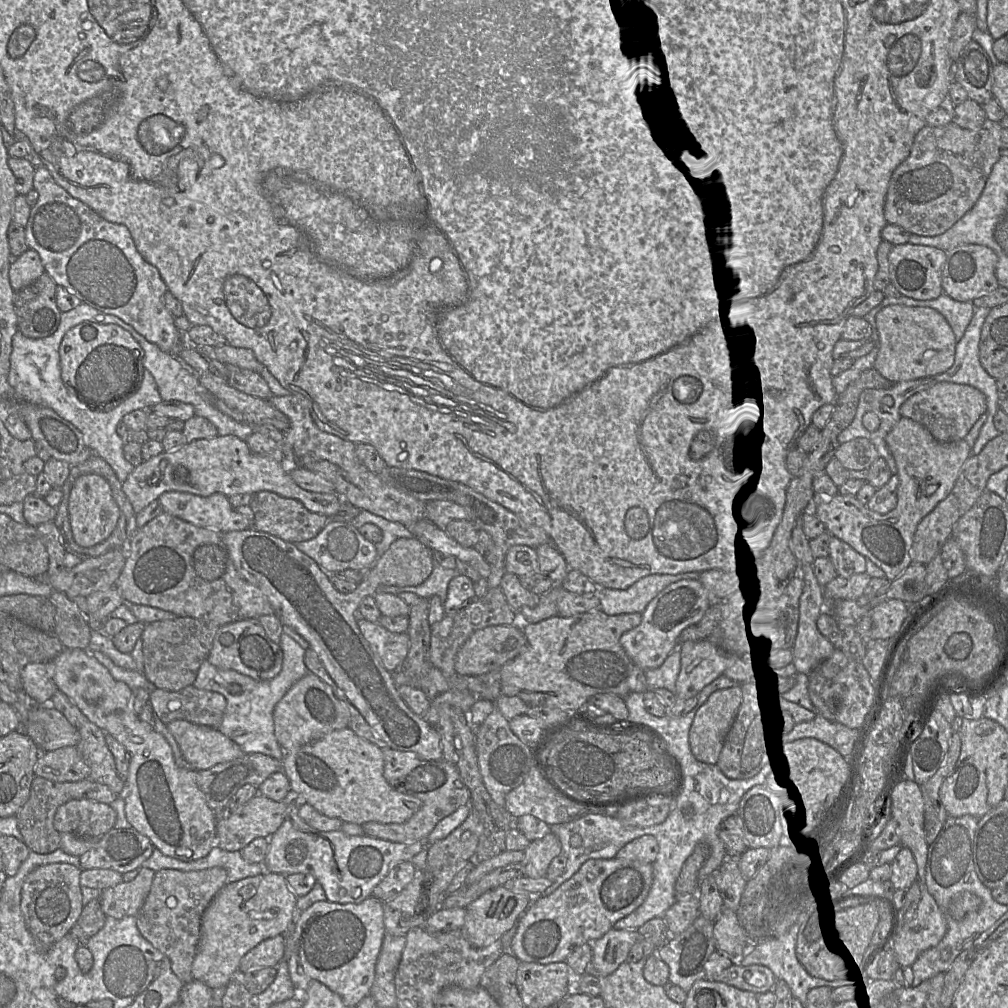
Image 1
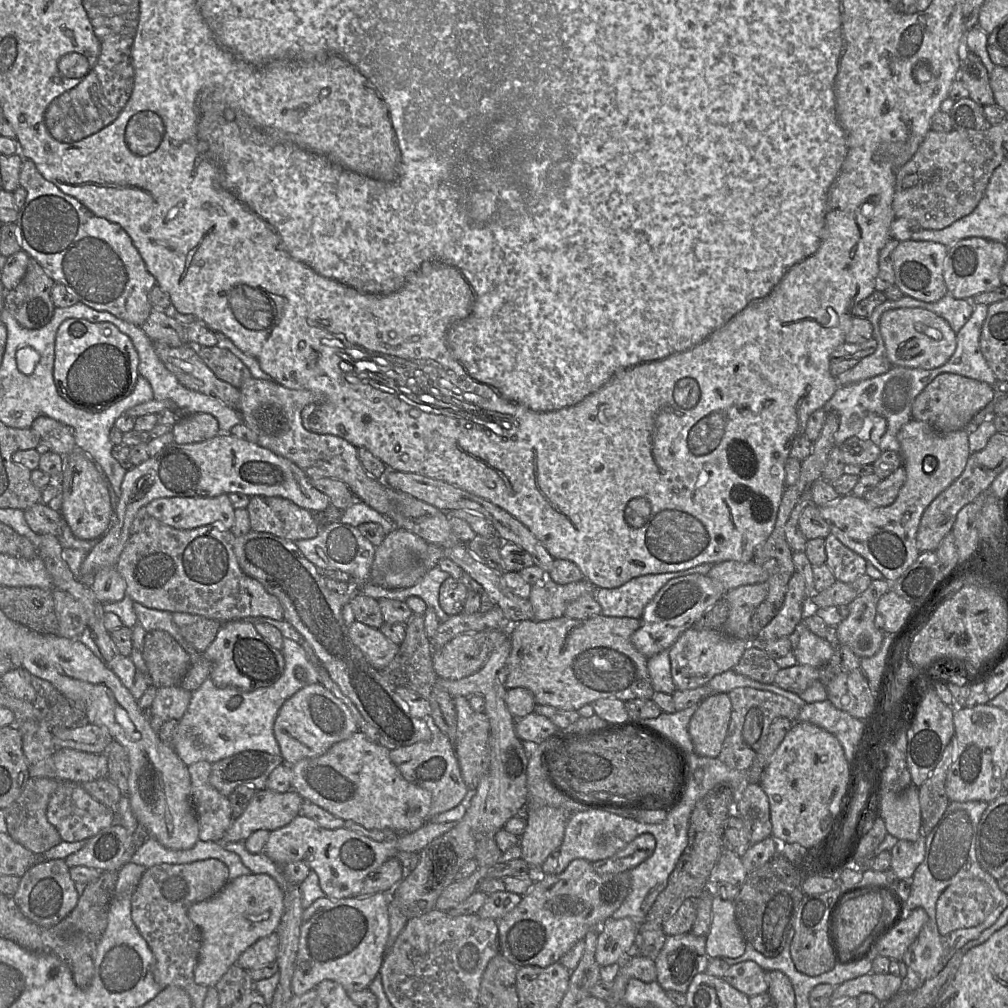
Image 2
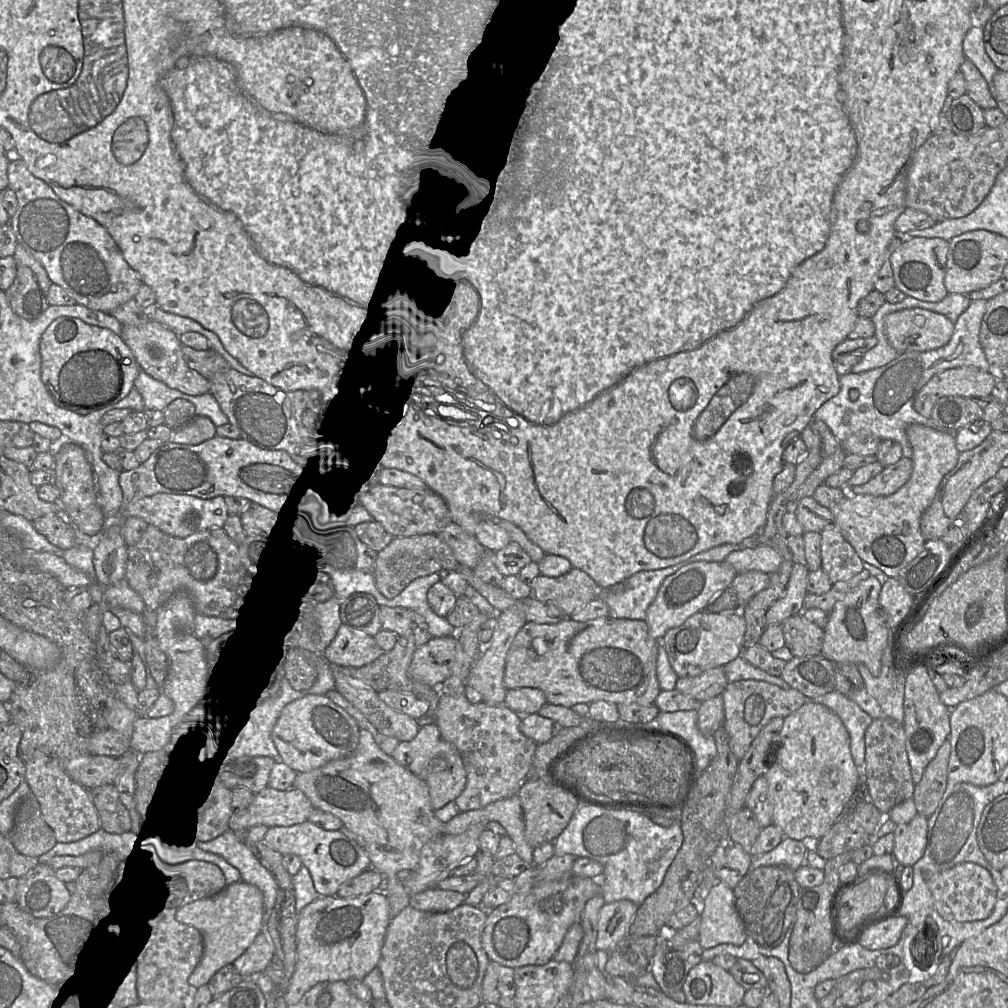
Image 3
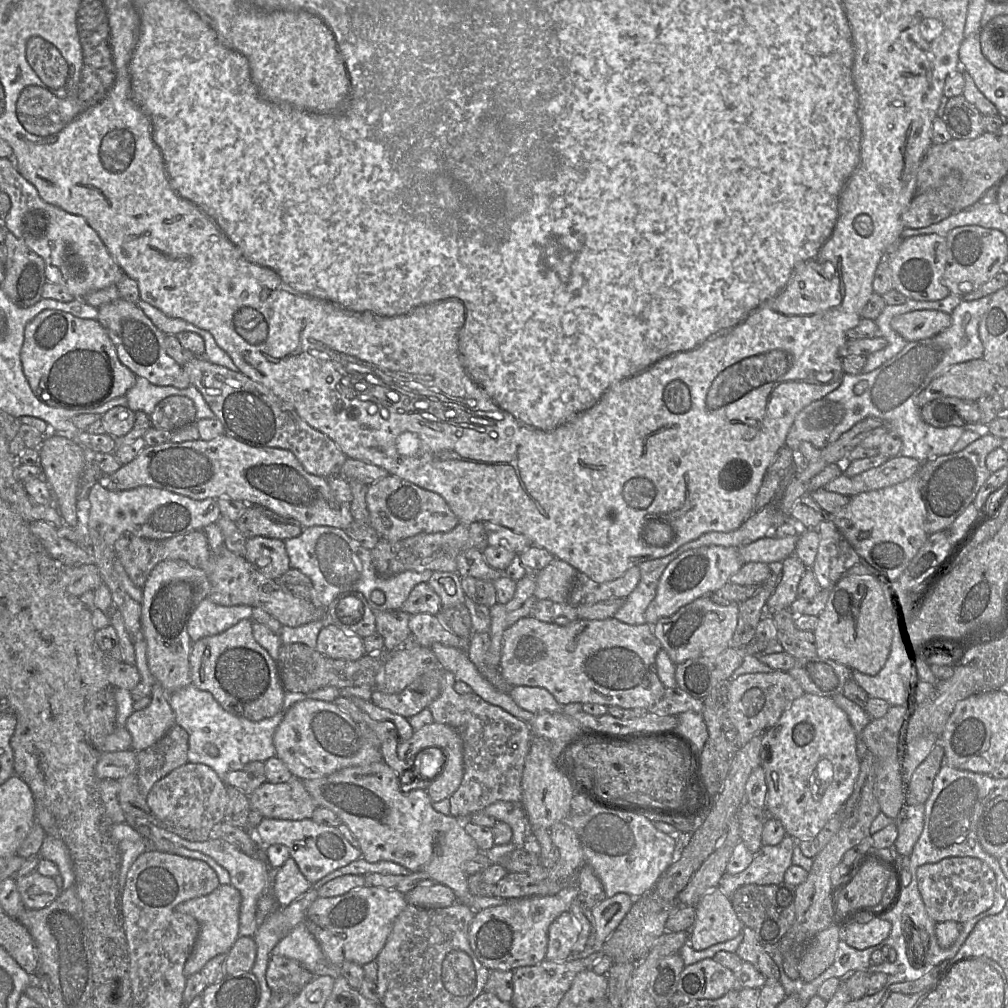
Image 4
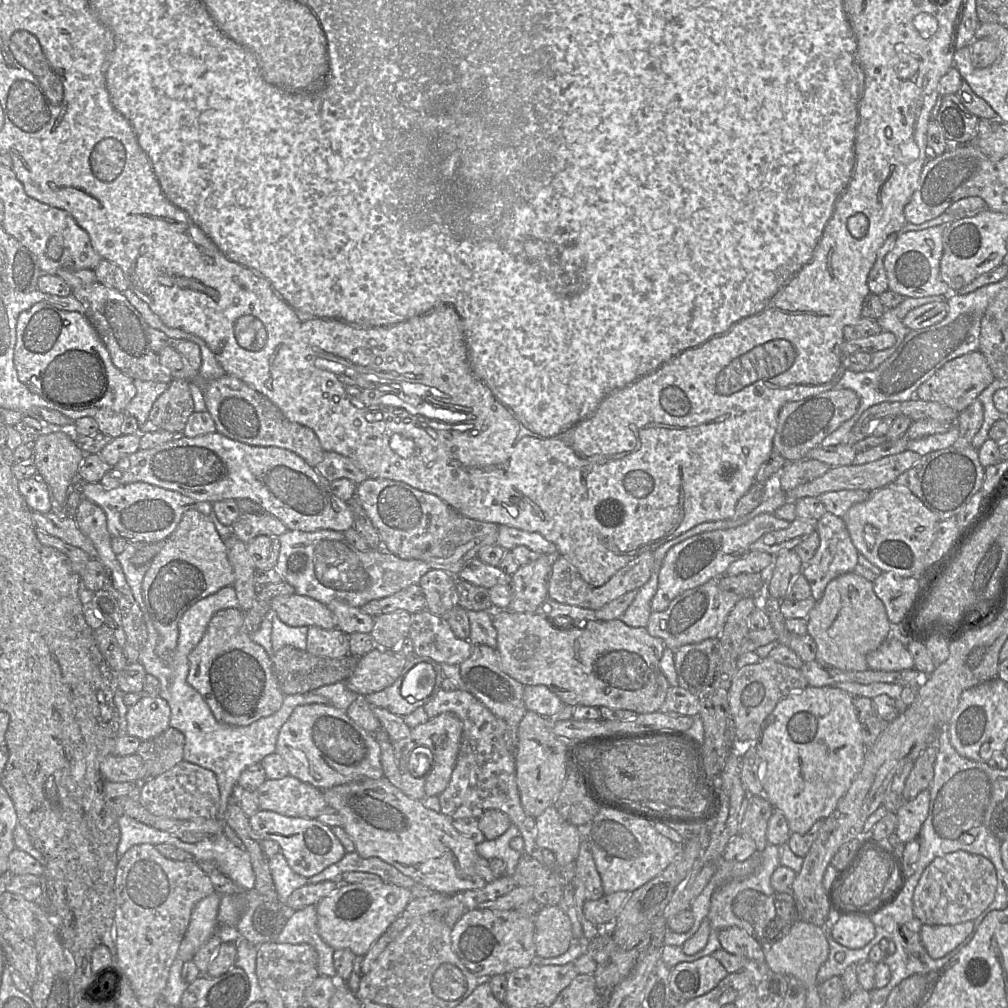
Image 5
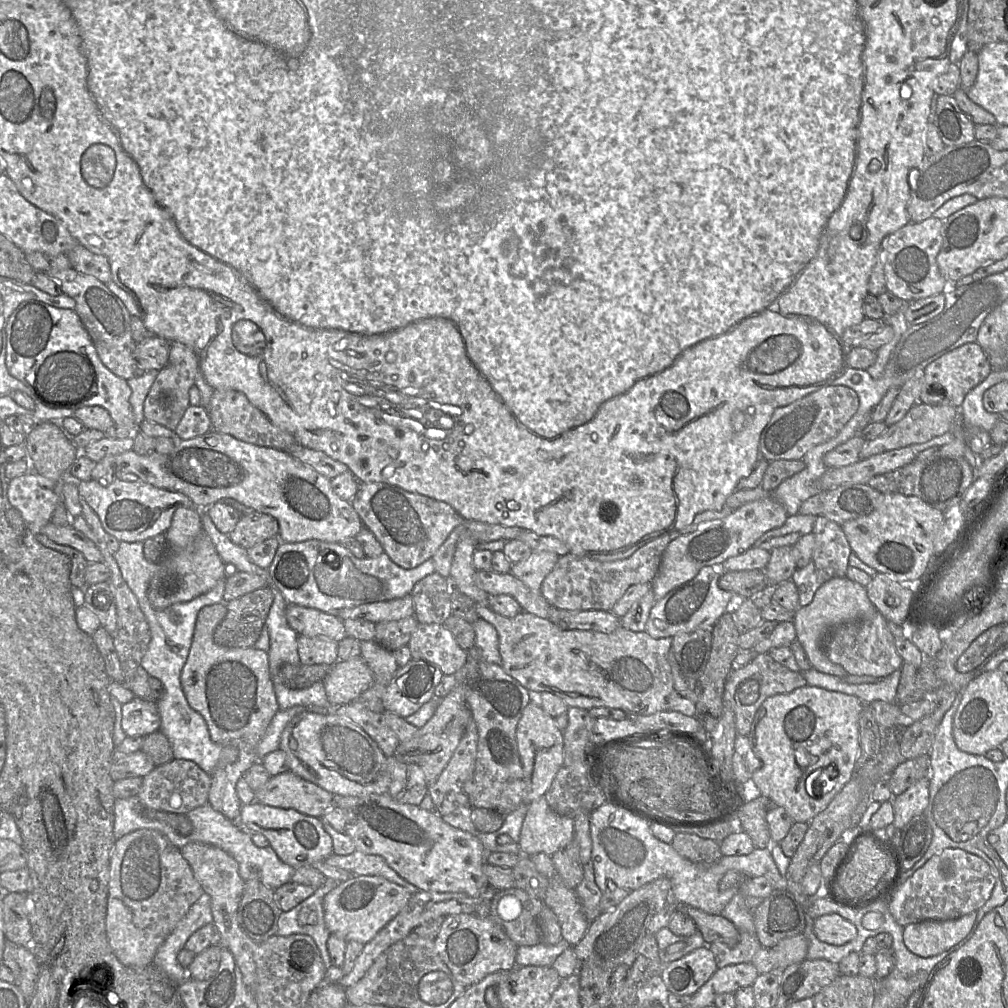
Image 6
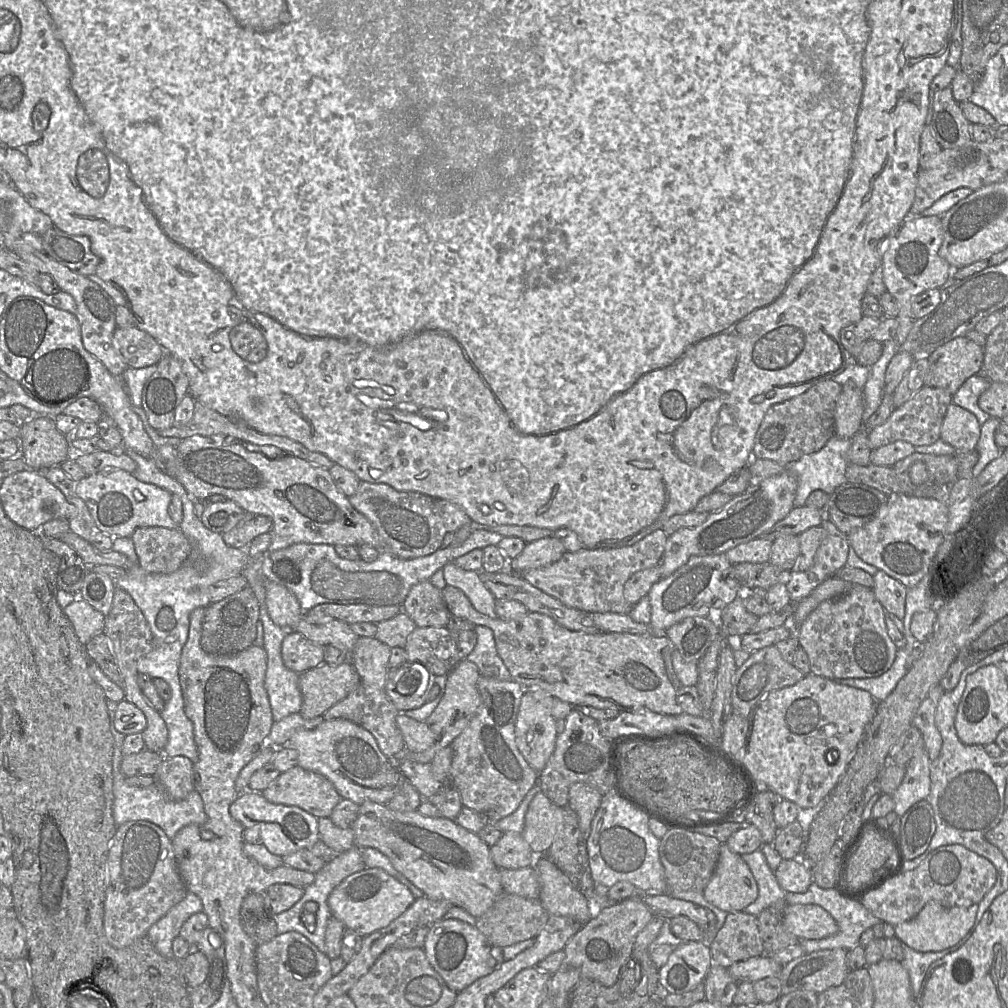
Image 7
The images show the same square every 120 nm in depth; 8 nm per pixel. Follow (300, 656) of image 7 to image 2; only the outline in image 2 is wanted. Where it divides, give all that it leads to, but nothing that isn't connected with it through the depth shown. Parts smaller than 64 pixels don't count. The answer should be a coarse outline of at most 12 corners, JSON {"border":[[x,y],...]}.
{"border":[[355,621],[353,644],[377,670],[387,667],[399,645],[379,629]]}

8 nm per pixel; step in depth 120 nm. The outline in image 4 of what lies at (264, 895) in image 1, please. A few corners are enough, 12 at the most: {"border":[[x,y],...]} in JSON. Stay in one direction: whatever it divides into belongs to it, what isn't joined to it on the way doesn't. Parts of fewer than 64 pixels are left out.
{"border":[[220,885],[176,911],[200,925],[184,965],[199,973],[239,938],[240,892]]}

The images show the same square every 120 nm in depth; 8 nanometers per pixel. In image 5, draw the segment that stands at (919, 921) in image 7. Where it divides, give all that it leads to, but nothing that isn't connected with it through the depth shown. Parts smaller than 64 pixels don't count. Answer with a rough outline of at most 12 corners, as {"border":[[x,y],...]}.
{"border":[[973,921],[922,925],[927,954],[940,959],[962,944]]}

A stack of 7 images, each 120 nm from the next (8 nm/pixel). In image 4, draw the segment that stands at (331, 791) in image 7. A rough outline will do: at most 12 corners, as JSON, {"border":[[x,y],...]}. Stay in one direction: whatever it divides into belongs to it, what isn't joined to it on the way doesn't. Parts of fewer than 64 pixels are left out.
{"border":[[301,779],[264,782],[249,795],[263,818],[311,819],[317,803]]}

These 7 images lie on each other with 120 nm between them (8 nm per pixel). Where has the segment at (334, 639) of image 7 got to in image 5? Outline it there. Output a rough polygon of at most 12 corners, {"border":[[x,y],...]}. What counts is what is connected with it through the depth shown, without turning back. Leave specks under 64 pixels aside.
{"border":[[308,596],[275,597],[288,626],[336,628],[327,605]]}

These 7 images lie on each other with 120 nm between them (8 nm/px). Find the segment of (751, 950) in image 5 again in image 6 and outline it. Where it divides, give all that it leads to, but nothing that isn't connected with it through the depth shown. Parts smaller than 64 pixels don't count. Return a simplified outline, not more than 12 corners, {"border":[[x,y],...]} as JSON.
{"border":[[686,904],[676,910],[694,921],[707,943],[738,943],[739,930],[721,915]]}

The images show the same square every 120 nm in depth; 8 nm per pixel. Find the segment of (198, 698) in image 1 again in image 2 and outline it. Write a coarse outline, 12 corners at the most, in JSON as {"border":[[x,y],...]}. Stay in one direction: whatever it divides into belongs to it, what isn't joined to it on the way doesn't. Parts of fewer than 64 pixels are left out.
{"border":[[180,686],[158,688],[151,706],[164,722],[183,717],[192,692]]}

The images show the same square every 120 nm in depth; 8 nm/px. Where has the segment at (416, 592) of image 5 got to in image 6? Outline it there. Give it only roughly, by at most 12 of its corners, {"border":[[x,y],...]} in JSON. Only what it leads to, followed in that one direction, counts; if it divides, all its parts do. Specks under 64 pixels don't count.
{"border":[[411,594],[343,608],[342,620],[375,624],[414,615]]}

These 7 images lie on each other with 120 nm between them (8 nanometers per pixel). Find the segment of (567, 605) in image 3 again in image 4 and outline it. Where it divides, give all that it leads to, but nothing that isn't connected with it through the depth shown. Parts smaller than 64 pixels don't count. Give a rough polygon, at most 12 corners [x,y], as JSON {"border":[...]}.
{"border":[[554,558],[534,572],[535,597],[567,602],[578,571]]}

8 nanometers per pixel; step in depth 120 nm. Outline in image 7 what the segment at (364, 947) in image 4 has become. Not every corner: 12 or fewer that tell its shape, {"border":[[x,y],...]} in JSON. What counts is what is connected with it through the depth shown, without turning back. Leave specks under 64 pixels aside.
{"border":[[381,868],[345,878],[329,895],[333,917],[362,936],[415,901]]}

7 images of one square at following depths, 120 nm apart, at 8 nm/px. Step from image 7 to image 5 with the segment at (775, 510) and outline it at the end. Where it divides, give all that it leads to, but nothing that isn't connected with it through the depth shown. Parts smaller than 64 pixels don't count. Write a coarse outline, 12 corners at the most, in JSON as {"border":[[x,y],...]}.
{"border":[[764,513],[674,545],[652,611],[724,576],[755,541],[790,523]]}

